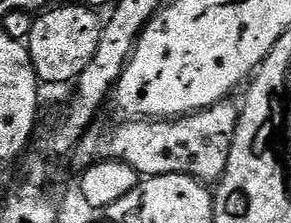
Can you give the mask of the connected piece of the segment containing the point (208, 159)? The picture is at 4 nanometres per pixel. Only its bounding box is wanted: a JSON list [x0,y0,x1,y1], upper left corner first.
[85,101,240,185]

